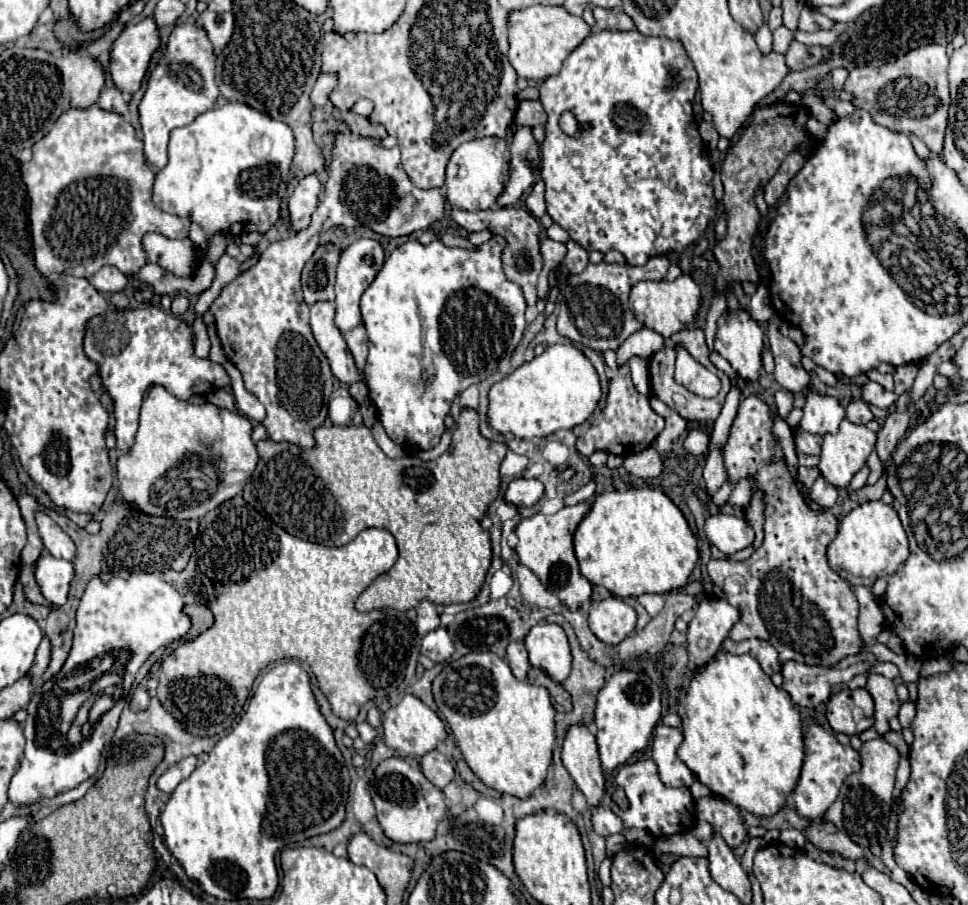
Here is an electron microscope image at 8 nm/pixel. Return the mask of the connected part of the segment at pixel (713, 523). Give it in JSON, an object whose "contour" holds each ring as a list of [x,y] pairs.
{"contour":[[[714,513],[706,517],[704,533],[710,545],[718,547],[722,553],[732,555],[754,541],[754,529],[740,517],[728,513]]]}

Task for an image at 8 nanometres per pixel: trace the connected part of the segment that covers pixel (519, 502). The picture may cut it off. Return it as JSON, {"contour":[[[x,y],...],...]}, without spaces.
{"contour":[[[514,479],[506,493],[504,499],[516,507],[532,507],[534,503],[538,503],[538,499],[544,495],[544,485],[538,479]]]}

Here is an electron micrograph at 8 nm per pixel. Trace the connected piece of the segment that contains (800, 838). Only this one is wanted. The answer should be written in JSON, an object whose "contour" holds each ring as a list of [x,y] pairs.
{"contour":[[[786,829],[786,831],[780,831],[780,841],[784,845],[790,845],[790,847],[798,847],[802,849],[806,845],[806,837],[802,831],[796,831],[796,829]]]}

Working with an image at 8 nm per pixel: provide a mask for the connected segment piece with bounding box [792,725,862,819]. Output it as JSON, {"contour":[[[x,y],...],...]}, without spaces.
{"contour":[[[810,725],[810,729],[804,735],[804,763],[800,771],[800,779],[794,787],[794,801],[798,815],[804,819],[820,819],[824,817],[826,809],[836,801],[838,791],[848,775],[858,773],[862,767],[858,751],[854,751],[850,745],[840,745],[834,737],[834,733],[822,729],[820,725]]]}

